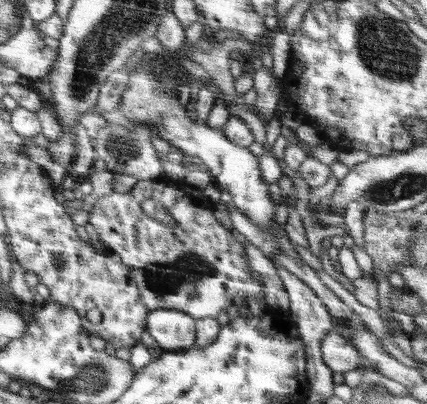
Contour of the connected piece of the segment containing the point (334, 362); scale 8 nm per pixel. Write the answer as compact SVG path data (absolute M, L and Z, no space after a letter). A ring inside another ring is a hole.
M336 330L329 331L321 341L322 361L335 373L346 373L357 369L360 353L356 347L348 343Z

